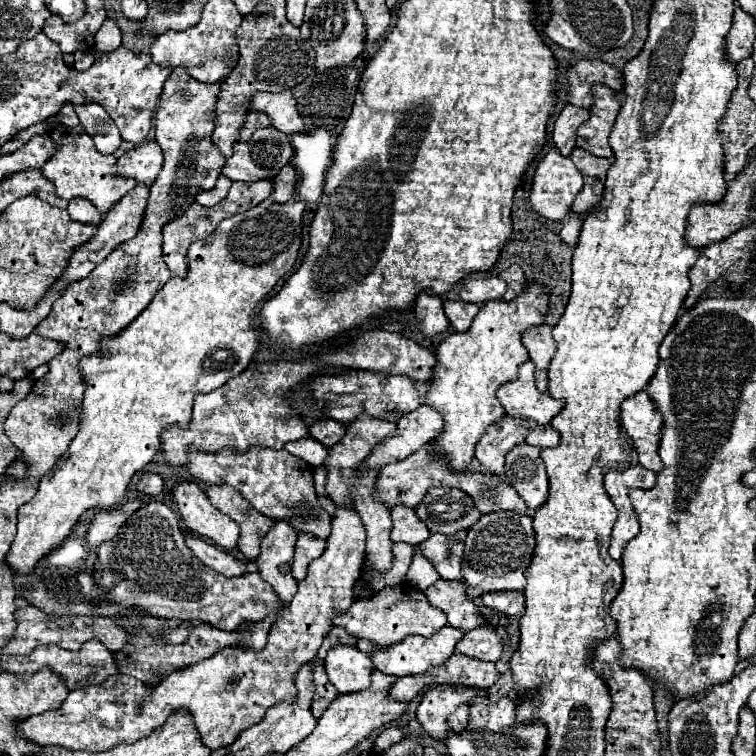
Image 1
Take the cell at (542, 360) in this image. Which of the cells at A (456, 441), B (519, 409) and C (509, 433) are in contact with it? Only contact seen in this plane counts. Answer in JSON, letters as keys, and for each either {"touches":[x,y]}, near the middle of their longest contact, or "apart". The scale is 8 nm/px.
{"A":{"touches":[521,337]},"B":{"touches":[534,377]},"C":"apart"}

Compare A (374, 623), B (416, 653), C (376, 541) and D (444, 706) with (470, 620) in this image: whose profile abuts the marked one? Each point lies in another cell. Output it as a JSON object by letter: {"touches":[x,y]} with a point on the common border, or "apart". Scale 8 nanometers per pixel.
{"A":{"touches":[435,607]},"B":{"touches":[456,627]},"C":"apart","D":"apart"}

